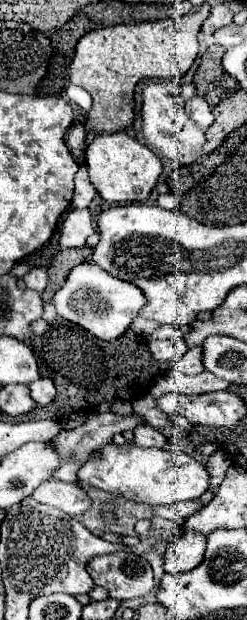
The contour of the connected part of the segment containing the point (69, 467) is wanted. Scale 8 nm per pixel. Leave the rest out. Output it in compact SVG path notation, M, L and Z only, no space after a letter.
M64 462L62 468L56 470L54 478L64 480L64 482L74 482L74 480L76 480L76 472L78 472L78 468L80 468L80 464L66 464L66 462Z

